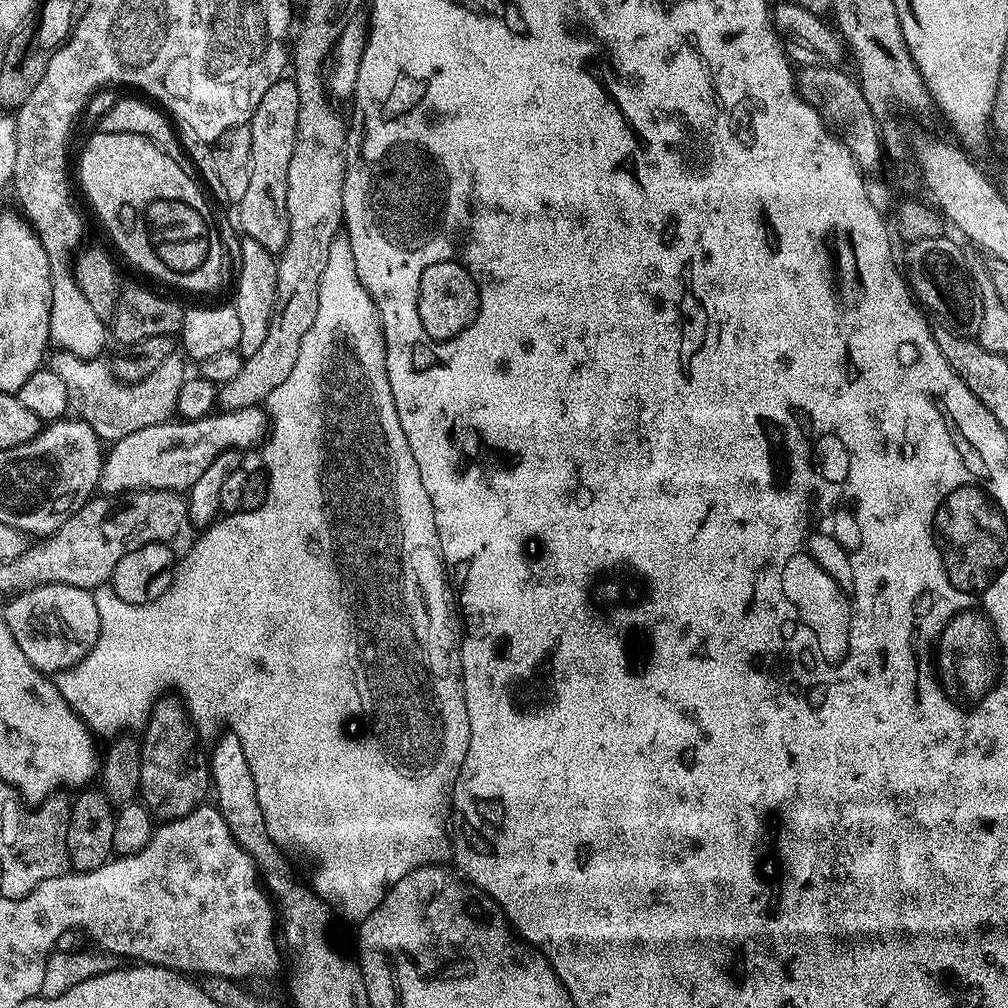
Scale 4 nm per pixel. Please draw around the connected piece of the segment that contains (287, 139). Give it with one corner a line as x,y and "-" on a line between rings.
282,78
262,94
258,110
250,121
252,149
250,150
250,183
246,195
238,205
240,232
254,238
266,250
280,253
288,237
288,211
286,210
286,174
290,154
294,152
294,138
298,128
298,86
291,78

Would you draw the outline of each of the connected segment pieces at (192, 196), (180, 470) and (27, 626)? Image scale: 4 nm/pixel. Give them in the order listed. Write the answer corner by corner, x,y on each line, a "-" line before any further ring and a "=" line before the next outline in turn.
96,130
94,134
84,144
84,149
80,152
80,184
84,187
84,192
88,195
88,200
92,203
92,208
96,211
98,219
104,223
106,231
112,235
112,240
116,243
116,248
133,264
136,268
141,268
148,276
153,276
156,280
161,280
164,284
173,284
176,288
185,288
188,292
212,292
220,284
220,271
224,268
224,248
220,245
220,232
216,229
216,220
212,217
212,208
208,205
208,200
204,197
204,192
188,177
187,167
184,164
174,162
154,142
142,138
138,134
106,134
=
263,407
247,408
246,410
234,410
233,412
213,411
211,414
197,420
181,419
177,422
165,422
146,426
146,430
134,430
134,434
126,434
126,438
115,441
112,448
107,449
100,466
99,491
104,494
119,494
121,492
133,492
138,488
165,488
181,494
187,493
189,488
198,482
199,476
218,458
218,454
233,450
245,450
252,448
265,439
270,428
270,417
=
42,584
11,597
2,619
10,626
14,642
22,646
22,654
38,671
45,674
66,672
73,668
98,642
100,623
98,606
94,606
92,592
69,584

